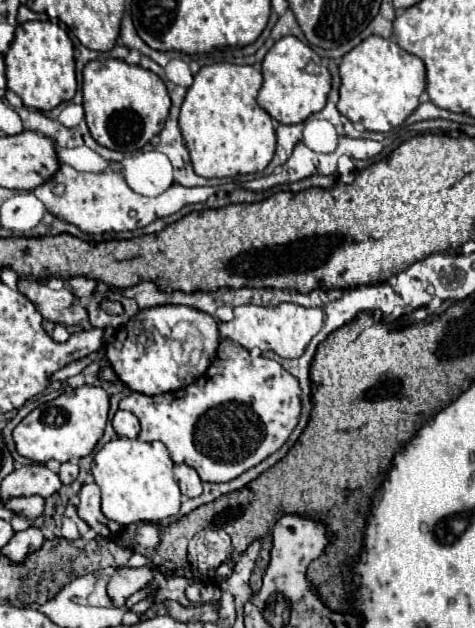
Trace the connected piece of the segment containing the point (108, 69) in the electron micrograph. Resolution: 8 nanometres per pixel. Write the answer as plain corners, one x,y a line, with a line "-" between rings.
103,59
87,63
83,69
83,107
87,127
97,143
107,149
135,153
141,151
153,135
159,135
169,115
171,99
165,83
155,73
119,59

